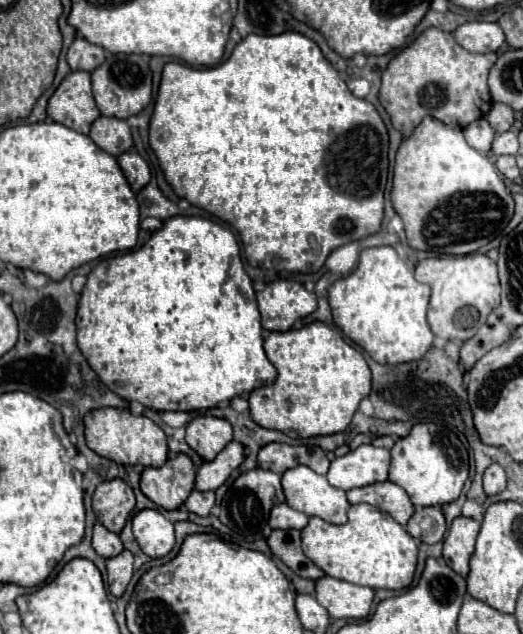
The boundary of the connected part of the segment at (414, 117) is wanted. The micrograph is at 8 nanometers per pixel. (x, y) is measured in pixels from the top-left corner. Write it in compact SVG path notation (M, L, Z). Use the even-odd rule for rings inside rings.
M426 28L390 60L382 74L378 100L402 136L410 136L428 114L452 128L464 128L482 118L492 106L486 80L494 60L494 52L472 54L464 50L450 32Z

